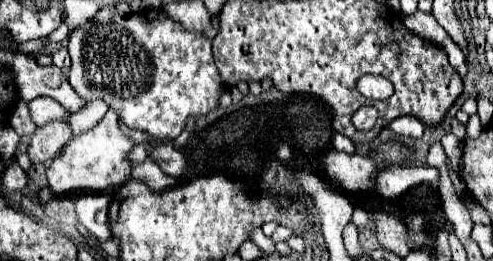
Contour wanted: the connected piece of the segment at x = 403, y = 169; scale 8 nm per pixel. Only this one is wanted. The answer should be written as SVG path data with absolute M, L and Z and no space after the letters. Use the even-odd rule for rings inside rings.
M389 166L377 174L377 192L383 198L399 198L407 188L429 182L437 184L439 172L433 166Z

